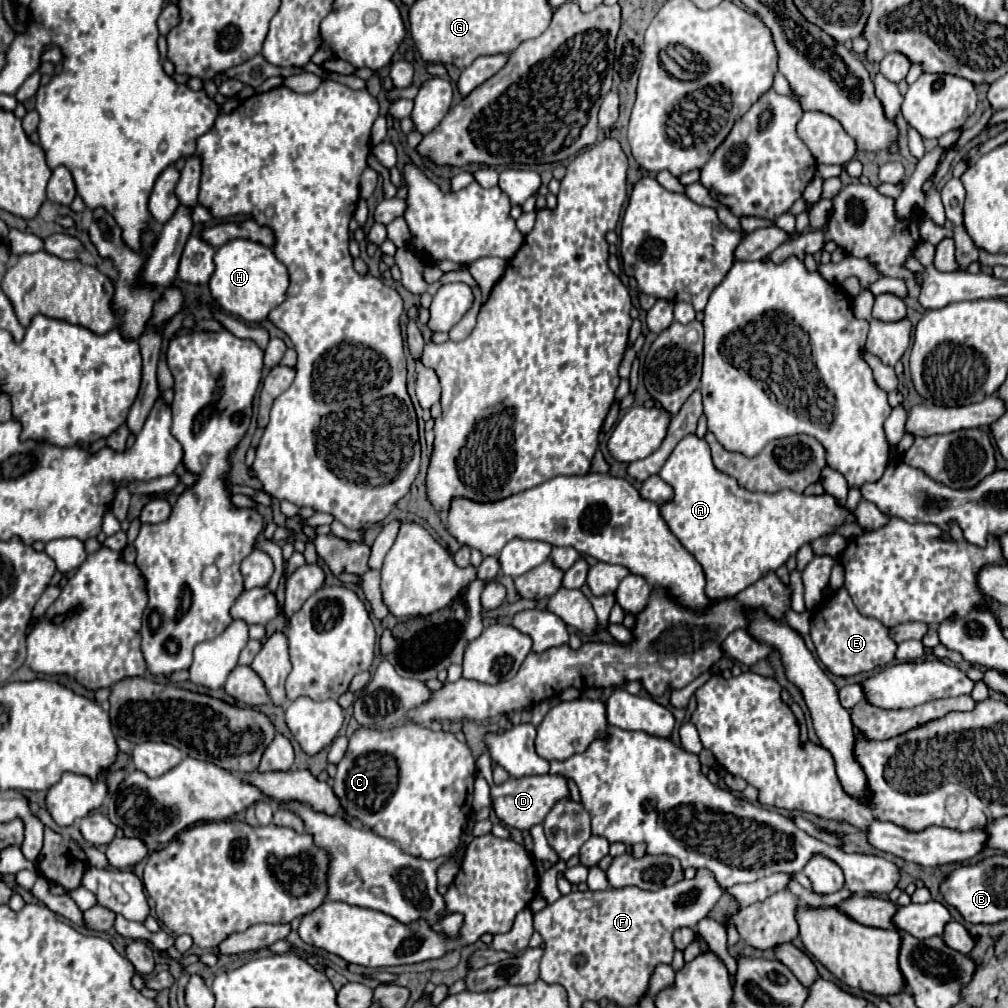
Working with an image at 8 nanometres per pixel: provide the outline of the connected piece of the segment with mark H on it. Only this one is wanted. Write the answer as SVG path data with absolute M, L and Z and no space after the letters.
M232 239L224 243L214 255L216 271L210 277L210 291L216 303L234 317L244 321L262 321L268 313L286 299L288 271L274 257L272 249L250 239Z

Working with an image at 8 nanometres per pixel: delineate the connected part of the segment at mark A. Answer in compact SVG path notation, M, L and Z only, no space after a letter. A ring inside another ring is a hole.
M686 435L670 453L668 461L658 473L672 489L674 489L674 501L660 507L660 513L664 521L668 523L670 531L676 535L676 539L690 551L696 561L700 561L704 575L708 577L708 597L736 597L746 587L754 585L760 577L764 577L768 571L776 571L780 565L788 561L788 557L796 555L796 551L812 543L818 537L830 535L844 523L856 521L852 513L848 513L844 507L836 503L836 499L828 493L820 497L810 495L798 495L798 493L750 493L746 489L740 489L736 485L736 479L728 477L726 473L720 473L710 457L708 443L696 435Z

